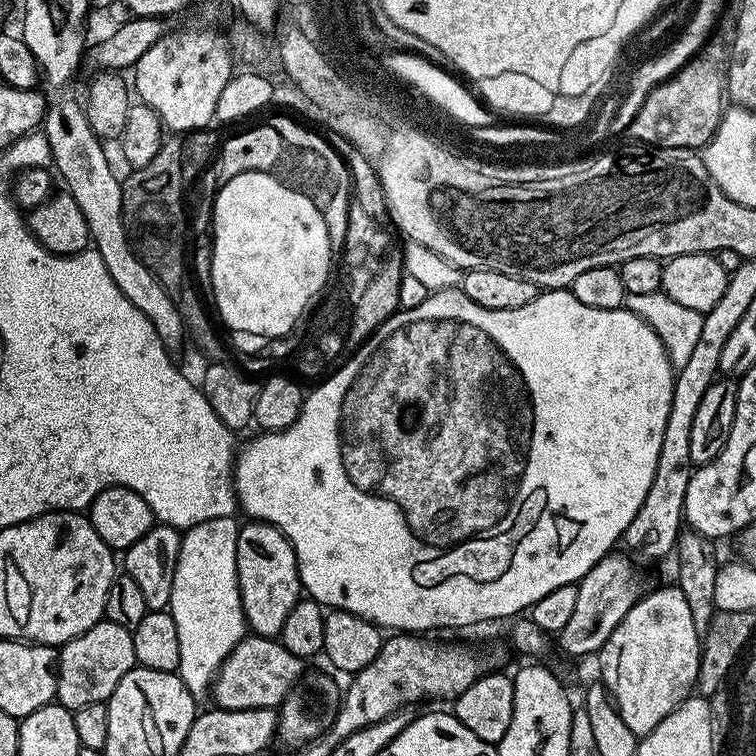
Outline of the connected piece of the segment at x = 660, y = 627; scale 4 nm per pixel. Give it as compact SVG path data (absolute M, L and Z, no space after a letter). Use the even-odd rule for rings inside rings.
M680 587L656 588L651 592L652 589L641 596L626 618L618 622L614 634L598 653L599 679L622 714L622 722L630 726L637 738L650 735L662 718L693 695L702 647L702 633L694 626L690 602L686 602Z

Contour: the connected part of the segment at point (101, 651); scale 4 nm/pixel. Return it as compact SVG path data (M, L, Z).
M107 618L99 620L90 630L86 630L73 640L67 640L59 649L56 662L56 700L64 708L78 709L91 704L102 704L114 694L114 686L126 678L126 674L132 668L137 667L134 654L133 629L126 626L118 626L118 622L110 622Z

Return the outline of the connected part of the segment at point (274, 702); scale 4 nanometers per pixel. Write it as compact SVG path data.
M245 635L234 646L234 650L222 662L214 680L215 707L230 710L251 708L275 708L287 698L287 694L301 680L306 672L305 661L290 654L279 639L270 636Z

